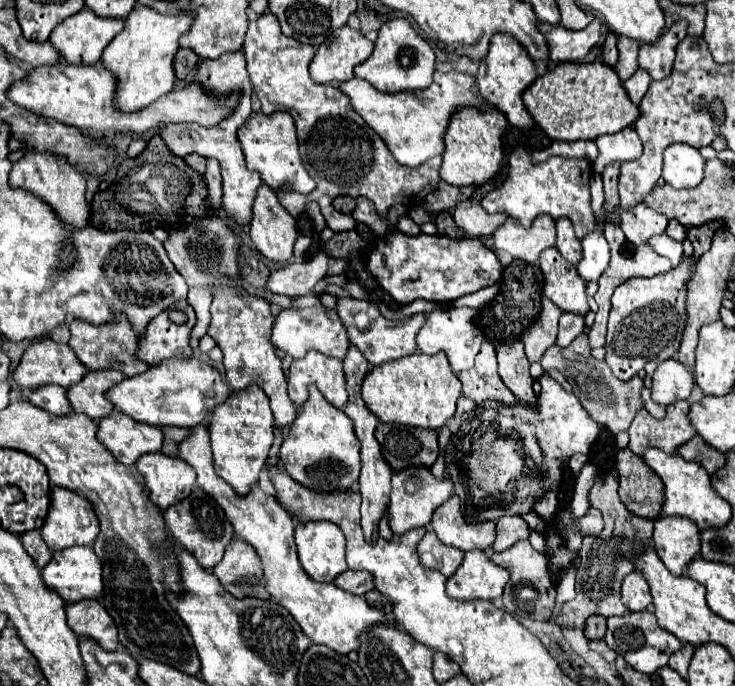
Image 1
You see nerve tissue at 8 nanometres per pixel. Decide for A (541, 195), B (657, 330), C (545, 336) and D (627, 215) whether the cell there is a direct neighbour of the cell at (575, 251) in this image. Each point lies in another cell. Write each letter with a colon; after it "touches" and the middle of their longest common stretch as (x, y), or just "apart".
A: touches (572, 225)
B: apart
C: apart
D: apart

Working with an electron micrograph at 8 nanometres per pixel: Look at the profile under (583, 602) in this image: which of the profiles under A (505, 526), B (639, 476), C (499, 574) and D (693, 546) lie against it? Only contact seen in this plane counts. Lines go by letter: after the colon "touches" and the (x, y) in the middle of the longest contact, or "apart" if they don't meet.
A: apart
B: touches (627, 508)
C: apart
D: touches (652, 535)

